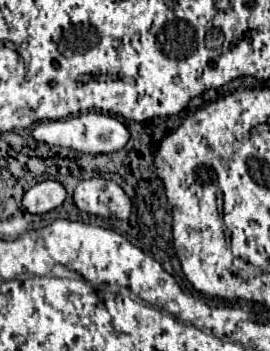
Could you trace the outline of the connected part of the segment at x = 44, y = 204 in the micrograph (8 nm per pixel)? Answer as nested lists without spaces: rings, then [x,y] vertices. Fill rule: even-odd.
[[[43,181],[25,191],[23,195],[23,207],[29,213],[49,213],[57,209],[65,201],[65,189],[57,181]]]

